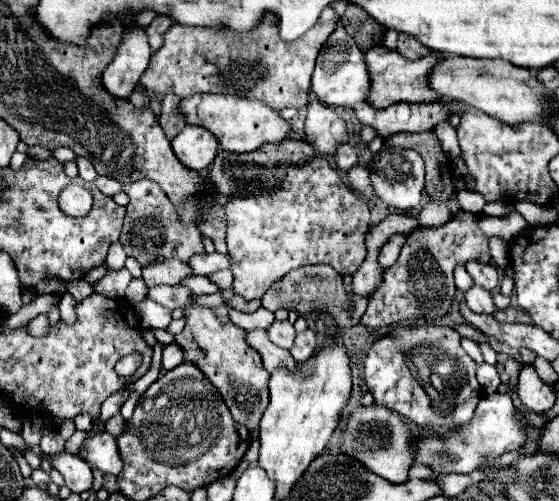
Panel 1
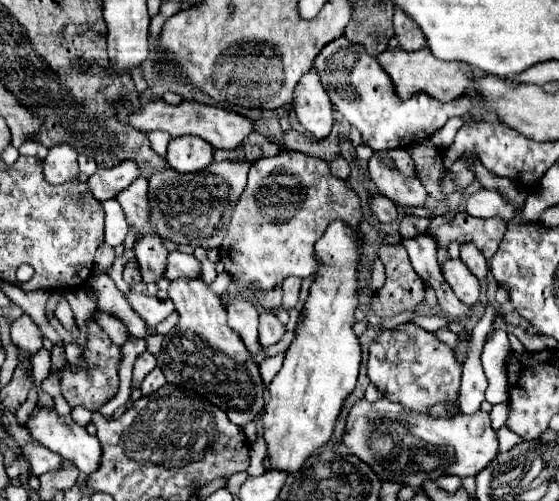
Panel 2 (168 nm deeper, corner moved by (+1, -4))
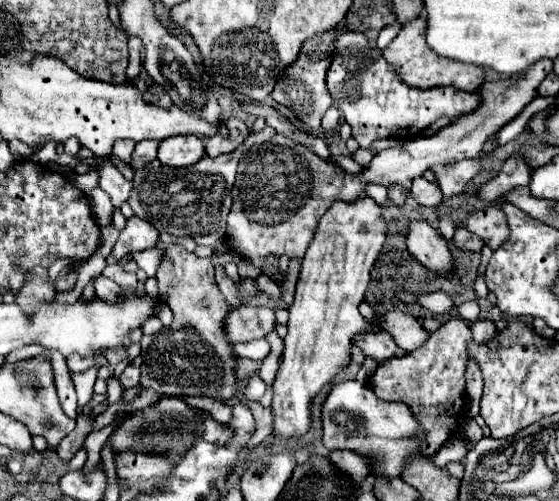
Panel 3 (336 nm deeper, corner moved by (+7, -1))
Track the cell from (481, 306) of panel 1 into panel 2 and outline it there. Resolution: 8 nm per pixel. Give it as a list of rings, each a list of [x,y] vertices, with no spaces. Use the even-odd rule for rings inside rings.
[[[459,258],[445,260],[445,264],[441,266],[441,272],[461,302],[469,306],[479,302],[479,294],[481,294],[479,280],[475,280],[475,276],[469,272],[469,268]]]

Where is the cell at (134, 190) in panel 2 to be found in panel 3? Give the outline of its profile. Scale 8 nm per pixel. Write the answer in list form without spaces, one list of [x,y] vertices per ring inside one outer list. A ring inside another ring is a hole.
[[[97,157],[95,171],[99,173],[99,187],[109,193],[115,207],[121,207],[129,199],[129,193],[133,189],[131,181],[121,175],[121,171],[109,161],[109,157]]]

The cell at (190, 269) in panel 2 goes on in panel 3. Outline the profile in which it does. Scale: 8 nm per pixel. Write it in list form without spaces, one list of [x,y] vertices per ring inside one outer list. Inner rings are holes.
[[[153,247],[153,249],[129,253],[129,259],[135,261],[135,263],[147,273],[147,277],[155,277],[155,271],[157,271],[157,267],[159,267],[161,255],[163,255],[163,253],[161,253],[157,247]]]

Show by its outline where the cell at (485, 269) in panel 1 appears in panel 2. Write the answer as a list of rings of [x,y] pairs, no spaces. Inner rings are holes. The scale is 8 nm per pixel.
[[[463,244],[463,246],[461,246],[461,260],[463,260],[463,264],[467,264],[467,268],[469,268],[481,282],[487,280],[487,276],[489,276],[487,260],[481,256],[481,252],[479,252],[473,244]]]

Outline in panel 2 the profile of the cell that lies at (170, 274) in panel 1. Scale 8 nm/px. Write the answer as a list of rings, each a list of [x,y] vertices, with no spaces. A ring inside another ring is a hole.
[[[143,236],[141,240],[135,242],[135,256],[139,260],[141,266],[141,274],[143,274],[143,282],[159,282],[163,278],[165,266],[167,266],[167,256],[169,252],[161,246],[161,238],[159,236]]]

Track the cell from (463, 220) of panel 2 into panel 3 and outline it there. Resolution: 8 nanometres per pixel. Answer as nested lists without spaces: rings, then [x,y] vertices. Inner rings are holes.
[[[489,205],[485,209],[479,209],[471,213],[461,227],[467,227],[469,231],[477,233],[493,251],[499,249],[501,243],[509,237],[509,227],[507,227],[507,217],[497,205]]]

